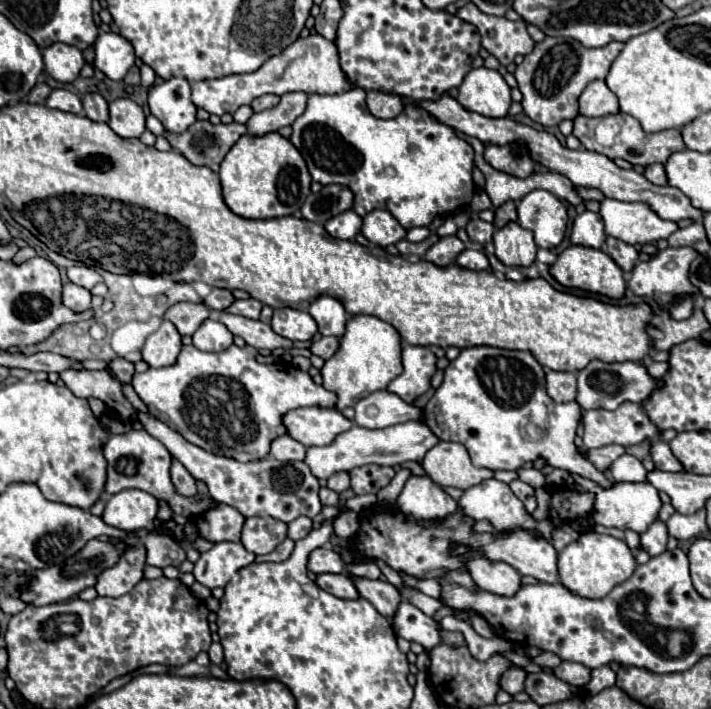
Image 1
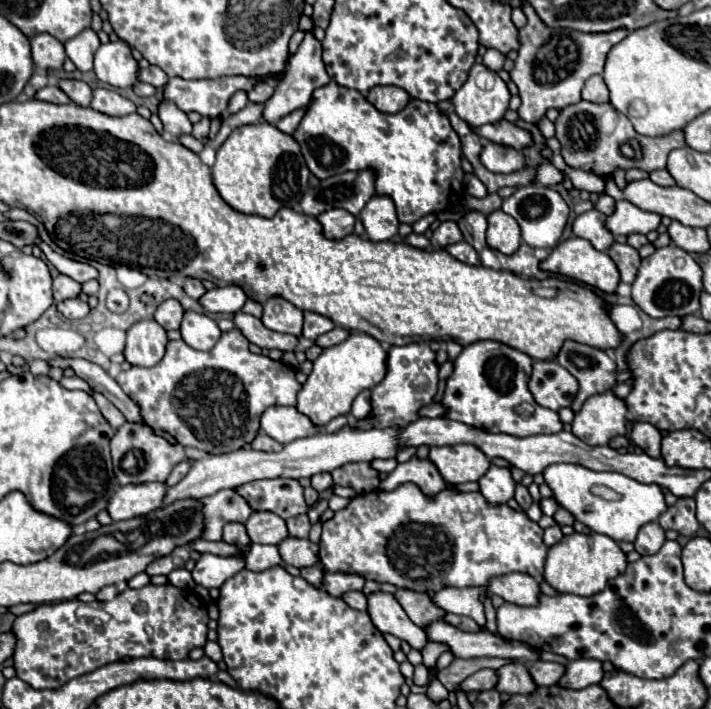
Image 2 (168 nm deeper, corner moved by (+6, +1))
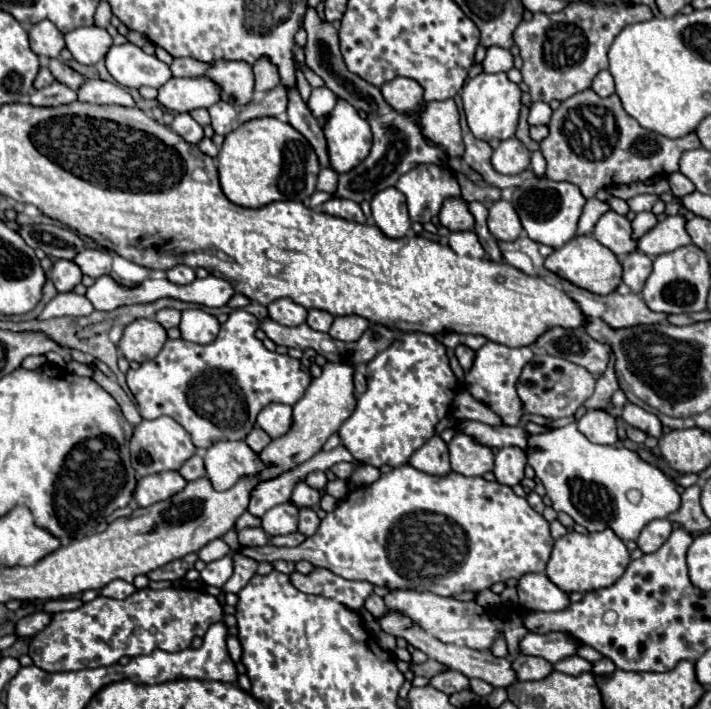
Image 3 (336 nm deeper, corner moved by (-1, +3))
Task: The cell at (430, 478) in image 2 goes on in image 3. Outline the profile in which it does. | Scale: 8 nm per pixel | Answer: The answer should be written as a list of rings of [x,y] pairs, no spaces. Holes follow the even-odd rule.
[[[433,436],[423,444],[409,460],[409,464],[417,470],[423,470],[433,476],[445,476],[451,472],[449,464],[449,448],[441,436]]]

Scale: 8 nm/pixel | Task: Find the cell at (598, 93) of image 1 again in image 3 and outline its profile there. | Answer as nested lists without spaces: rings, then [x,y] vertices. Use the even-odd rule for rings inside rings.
[[[603,70],[595,76],[591,88],[599,94],[599,96],[611,96],[615,92],[615,82],[613,82],[613,76],[609,70]]]

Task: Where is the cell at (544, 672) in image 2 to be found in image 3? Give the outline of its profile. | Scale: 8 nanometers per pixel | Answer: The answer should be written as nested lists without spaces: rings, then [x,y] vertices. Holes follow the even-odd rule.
[[[527,654],[515,656],[511,662],[511,668],[515,670],[517,680],[541,680],[553,670],[547,660],[537,656],[527,656]]]

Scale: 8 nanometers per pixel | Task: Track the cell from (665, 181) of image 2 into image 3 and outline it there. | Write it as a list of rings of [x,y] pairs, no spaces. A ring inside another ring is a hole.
[[[675,172],[675,174],[671,174],[667,180],[669,180],[669,184],[671,184],[673,196],[679,196],[679,198],[683,198],[683,196],[687,196],[687,194],[695,192],[695,186],[691,184],[691,180],[689,180],[687,176],[683,176],[681,172]]]

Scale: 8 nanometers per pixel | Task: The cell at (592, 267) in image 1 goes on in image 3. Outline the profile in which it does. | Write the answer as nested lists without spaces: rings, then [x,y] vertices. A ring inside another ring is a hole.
[[[575,236],[565,246],[557,248],[551,256],[545,258],[545,268],[569,280],[571,284],[583,290],[589,290],[593,294],[599,294],[599,296],[613,292],[619,286],[621,272],[623,272],[621,264],[617,262],[617,256],[607,246],[597,242],[593,236]]]

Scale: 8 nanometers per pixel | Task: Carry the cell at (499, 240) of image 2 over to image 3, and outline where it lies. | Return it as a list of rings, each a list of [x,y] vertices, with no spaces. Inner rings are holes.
[[[507,200],[493,202],[493,206],[489,208],[487,226],[489,226],[489,232],[497,240],[507,240],[507,242],[517,240],[519,232],[523,230],[523,226],[519,224],[519,216],[517,216],[515,208]]]

